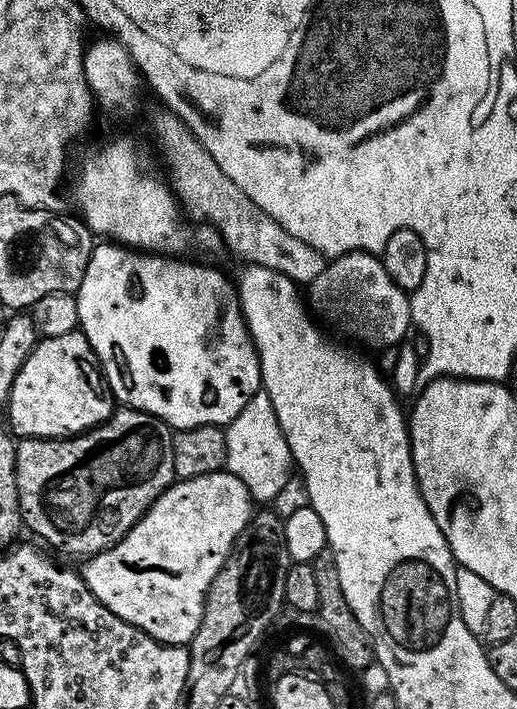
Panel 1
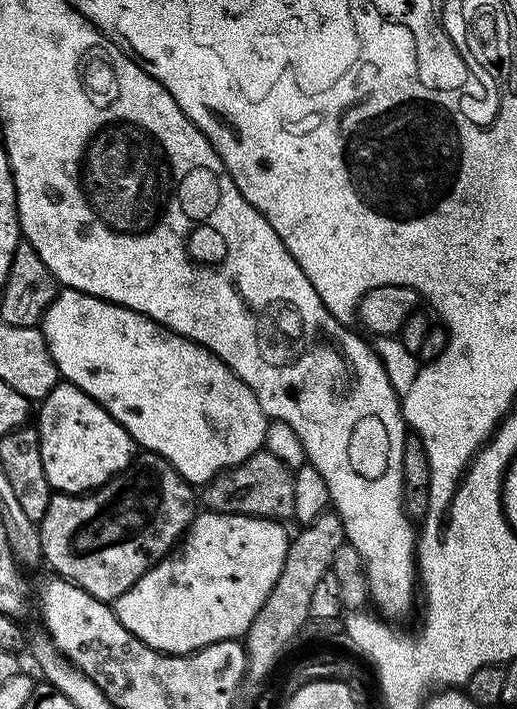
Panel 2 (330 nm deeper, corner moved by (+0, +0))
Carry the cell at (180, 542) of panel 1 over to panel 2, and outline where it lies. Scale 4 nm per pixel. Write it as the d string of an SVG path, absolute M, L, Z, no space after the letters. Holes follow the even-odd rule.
M201 511L192 519L175 551L159 560L126 590L126 594L115 600L118 622L122 622L130 634L146 642L146 646L159 652L196 652L207 644L243 637L250 622L254 622L254 614L262 610L262 602L266 602L274 582L278 582L278 574L282 574L290 539L290 532L284 527L279 520L263 520L261 516Z

